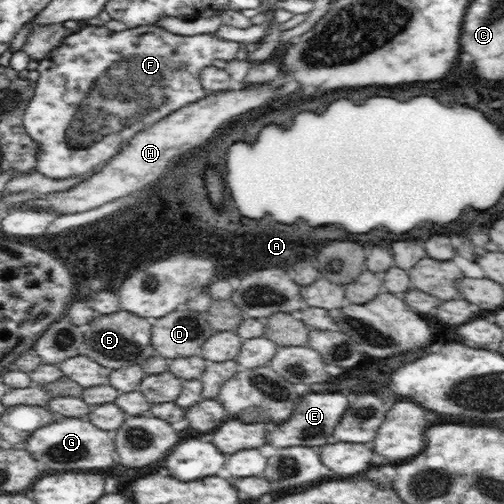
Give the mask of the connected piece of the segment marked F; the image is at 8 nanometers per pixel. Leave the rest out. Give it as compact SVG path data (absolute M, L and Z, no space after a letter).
M155 23L144 24L143 28L127 29L124 32L112 32L107 27L98 28L98 26L86 25L80 31L65 37L64 41L55 50L52 50L42 60L39 60L37 70L40 73L40 78L38 78L34 96L29 99L23 116L24 133L31 136L33 142L36 142L36 146L39 147L36 171L48 176L48 178L68 178L68 176L92 174L94 168L99 170L113 158L115 153L118 153L119 147L122 148L134 135L144 132L144 129L147 129L153 122L162 120L164 116L176 112L176 109L184 108L187 104L196 103L196 100L208 96L208 88L204 88L199 80L199 73L202 68L206 68L206 66L216 68L216 64L224 64L224 60L236 60L236 52L240 52L240 48L244 48L244 44L240 44L240 42L221 40L216 38L216 34L214 36L213 34L181 36L167 32Z

